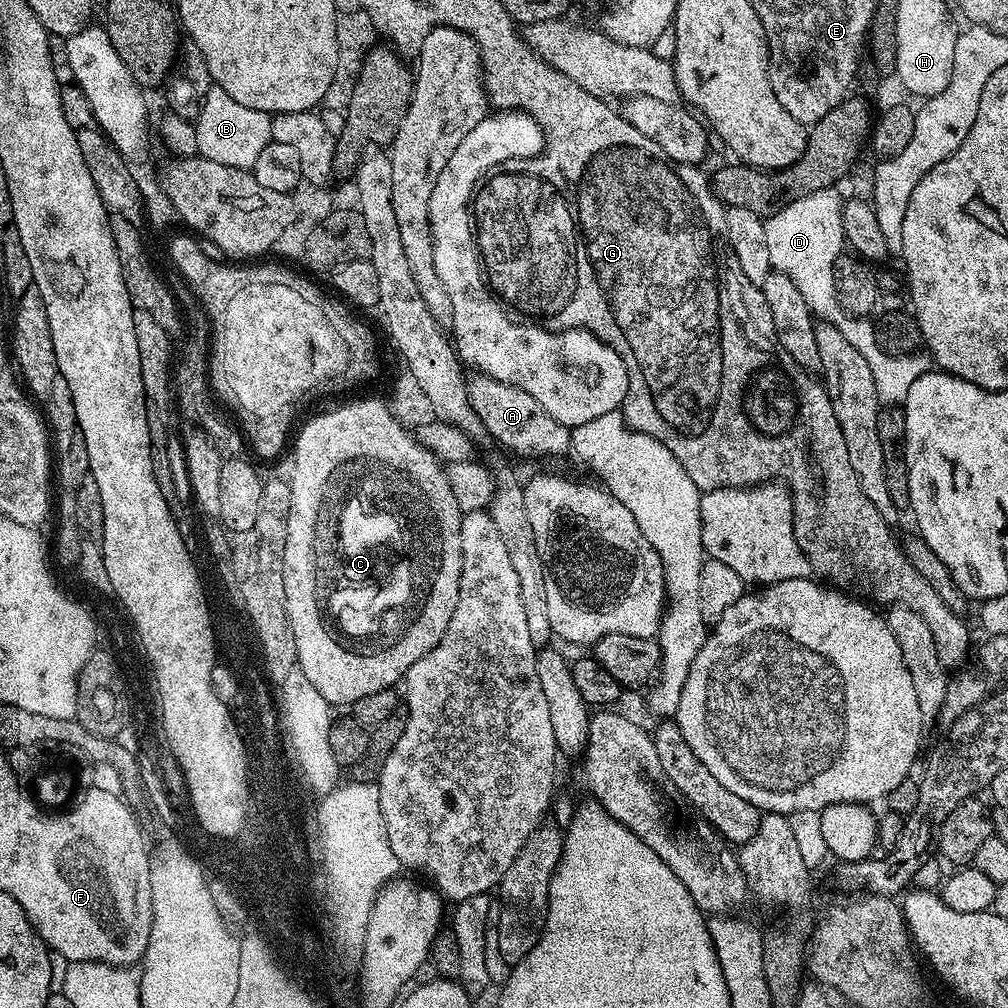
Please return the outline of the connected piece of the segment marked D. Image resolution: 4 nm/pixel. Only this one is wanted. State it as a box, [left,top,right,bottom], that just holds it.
[764,187,930,406]

